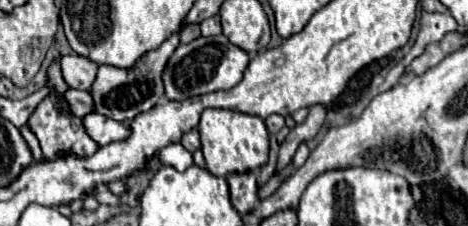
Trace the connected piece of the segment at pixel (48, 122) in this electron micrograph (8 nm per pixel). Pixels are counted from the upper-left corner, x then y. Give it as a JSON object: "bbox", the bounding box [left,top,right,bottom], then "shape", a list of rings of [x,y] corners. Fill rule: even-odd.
{"bbox":[27,56,99,160],"shape":[[[57,56],[57,58],[51,62],[51,66],[47,68],[51,94],[45,96],[45,98],[37,104],[37,108],[35,108],[35,112],[31,114],[31,118],[29,118],[27,124],[29,124],[31,132],[37,136],[37,140],[39,140],[41,150],[43,150],[43,158],[45,158],[45,160],[57,160],[59,154],[91,156],[91,154],[95,154],[95,152],[99,150],[99,144],[95,144],[95,140],[89,138],[89,134],[87,134],[85,128],[83,128],[83,120],[77,118],[77,116],[69,110],[67,100],[63,98],[63,94],[67,92],[69,86],[67,86],[67,82],[65,82],[63,76],[61,76],[59,60],[61,60],[61,56]]]}

